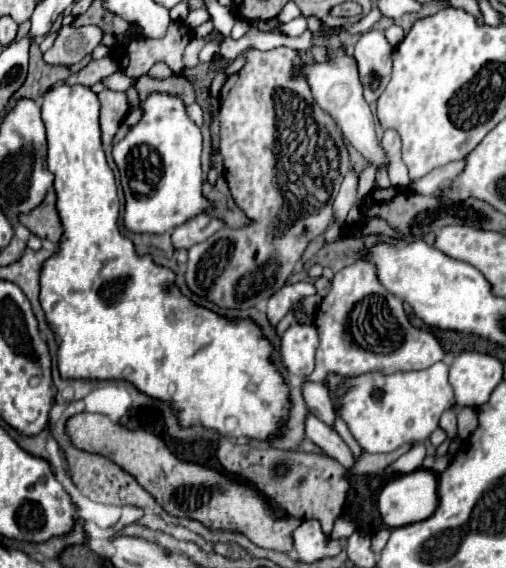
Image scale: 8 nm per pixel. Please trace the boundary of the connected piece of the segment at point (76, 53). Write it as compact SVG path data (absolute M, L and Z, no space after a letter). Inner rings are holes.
M63 26L55 38L55 44L43 54L43 60L51 66L73 66L79 64L81 58L91 54L101 42L101 30L97 26Z

